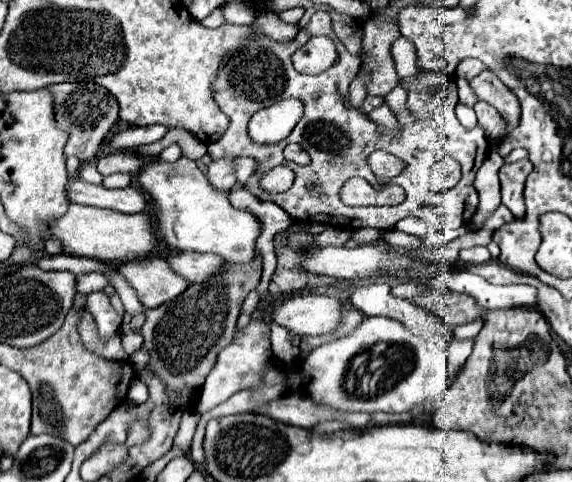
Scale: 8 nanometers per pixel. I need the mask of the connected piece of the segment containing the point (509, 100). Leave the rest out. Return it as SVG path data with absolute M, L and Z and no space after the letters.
M485 70L479 76L475 76L469 86L473 88L473 92L477 94L479 100L491 104L493 108L497 108L497 112L501 114L501 118L505 120L505 134L501 138L491 140L493 148L499 148L501 142L505 140L505 136L519 126L519 102L515 98L515 94L491 72Z

